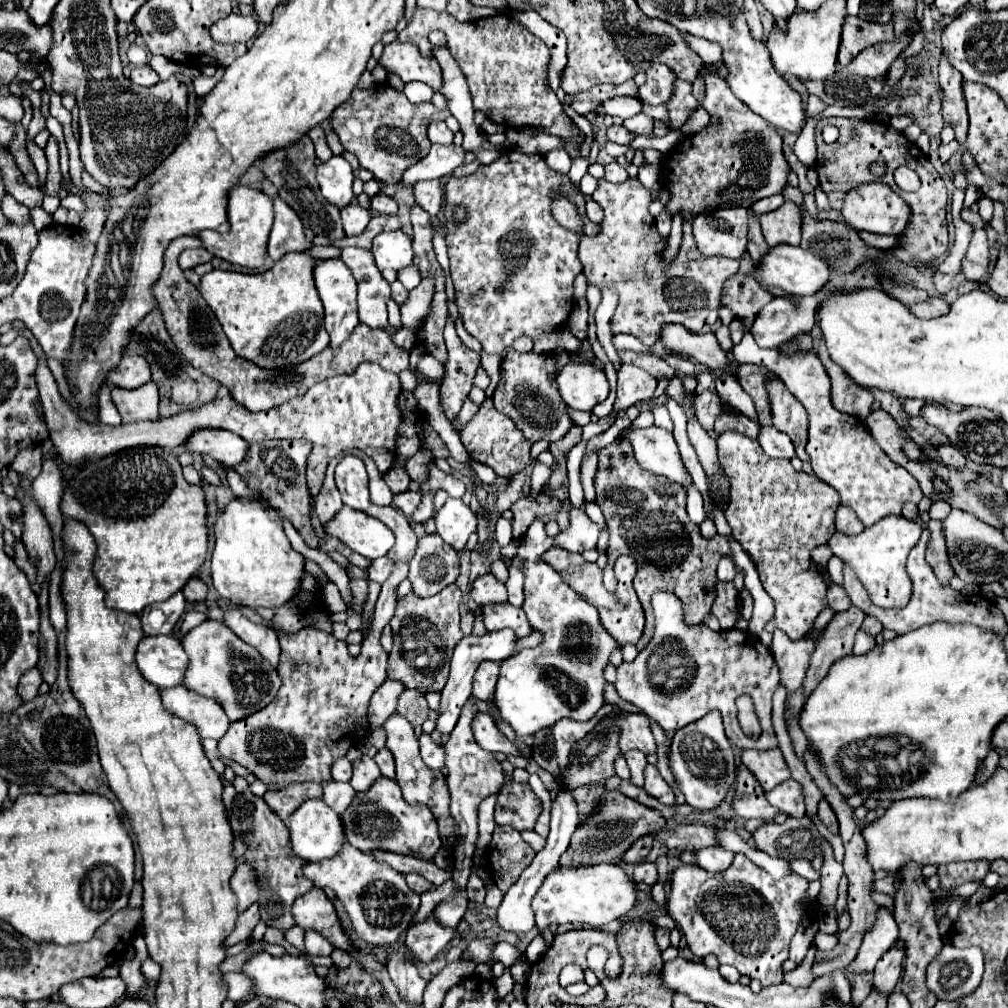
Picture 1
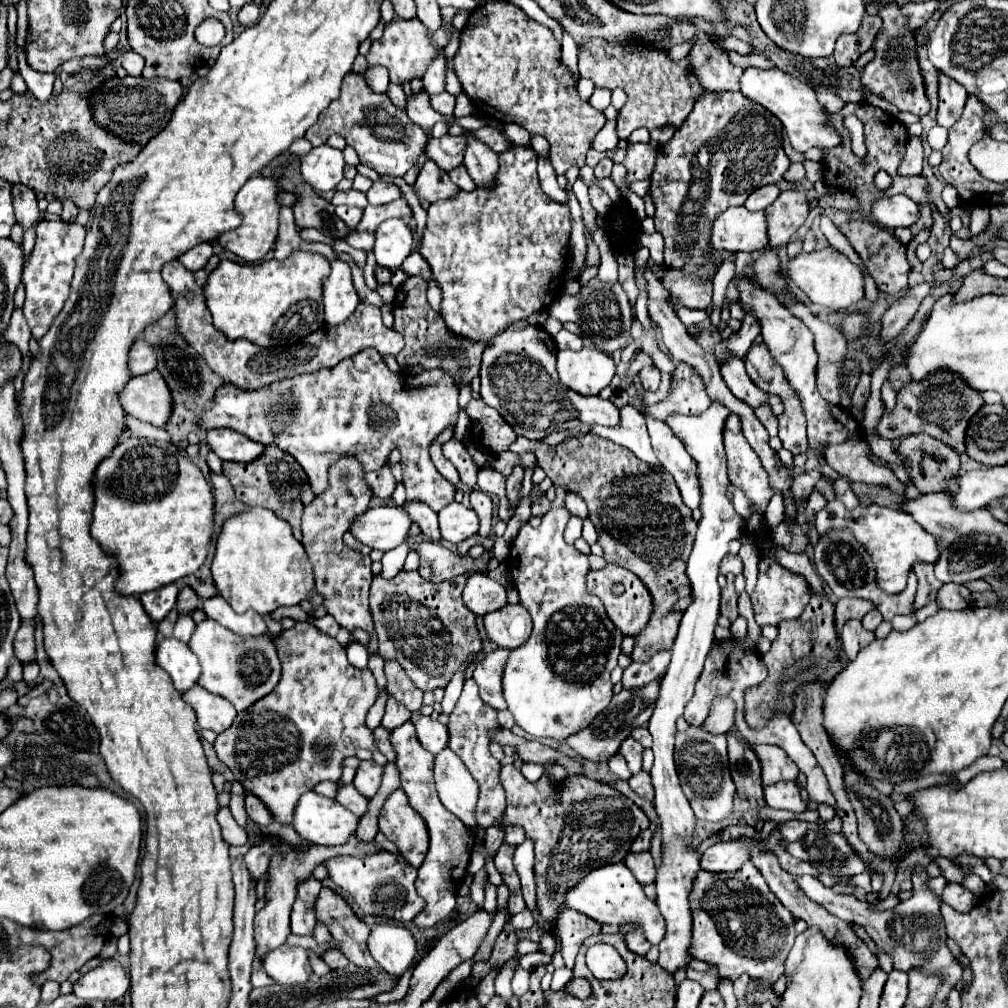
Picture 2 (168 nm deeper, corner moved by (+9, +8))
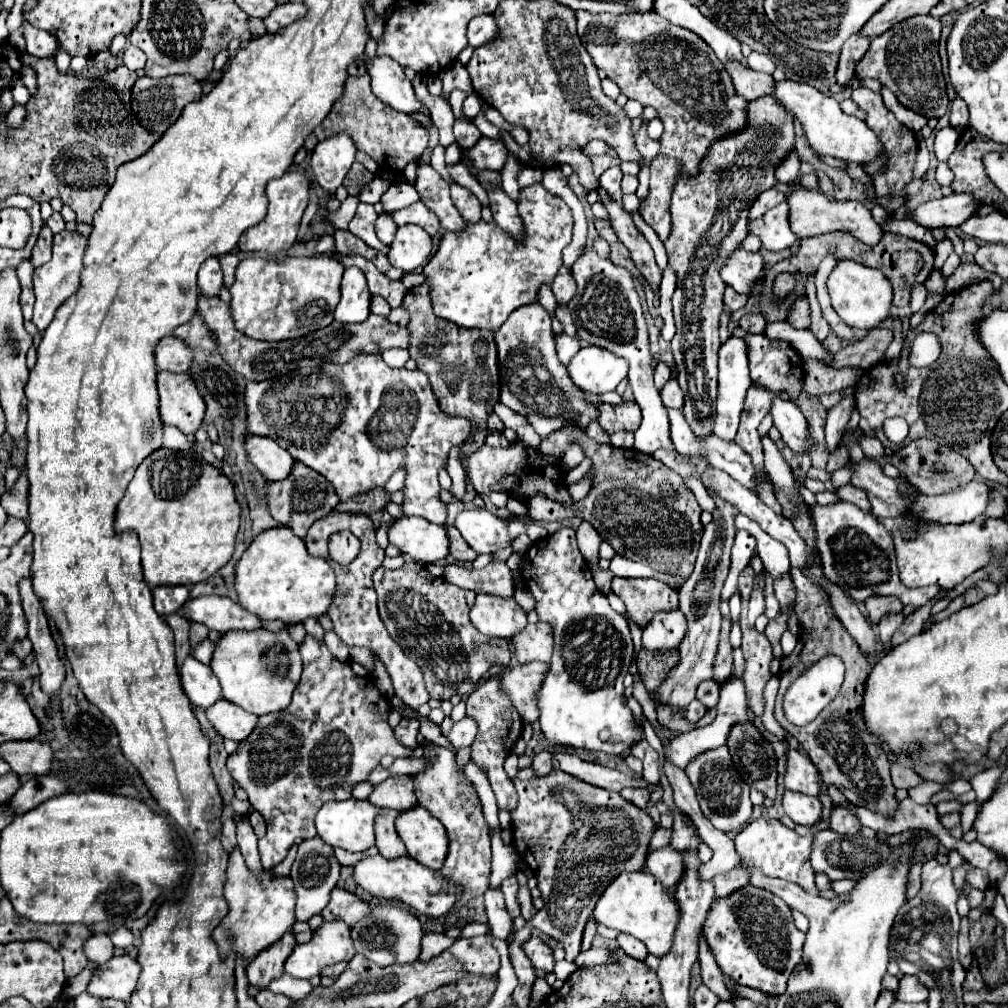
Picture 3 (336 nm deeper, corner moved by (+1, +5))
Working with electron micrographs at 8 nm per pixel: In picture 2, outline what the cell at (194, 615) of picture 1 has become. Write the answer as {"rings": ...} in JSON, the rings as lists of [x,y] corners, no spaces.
{"rings":[[[185,615],[185,617],[179,617],[179,621],[175,623],[173,637],[179,639],[179,641],[183,641],[183,643],[189,643],[193,631],[195,631],[195,621],[191,619],[191,615]]]}

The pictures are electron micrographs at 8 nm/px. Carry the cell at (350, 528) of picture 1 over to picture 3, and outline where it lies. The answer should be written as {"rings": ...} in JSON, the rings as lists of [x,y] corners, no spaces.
{"rings":[[[399,516],[393,520],[393,524],[387,530],[387,538],[389,544],[397,546],[401,554],[413,558],[415,562],[437,562],[447,558],[449,554],[449,540],[445,534],[443,526],[437,524],[429,524],[429,520],[421,520],[419,516]]]}

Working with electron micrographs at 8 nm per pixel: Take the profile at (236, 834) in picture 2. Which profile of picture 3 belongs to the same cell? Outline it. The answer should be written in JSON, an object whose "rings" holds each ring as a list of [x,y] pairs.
{"rings":[[[239,848],[229,854],[225,900],[229,902],[229,914],[213,932],[217,944],[221,944],[221,952],[241,952],[245,958],[253,958],[257,952],[277,942],[285,930],[295,924],[295,892],[291,878],[275,876],[272,869],[263,870],[261,876],[251,874]]]}

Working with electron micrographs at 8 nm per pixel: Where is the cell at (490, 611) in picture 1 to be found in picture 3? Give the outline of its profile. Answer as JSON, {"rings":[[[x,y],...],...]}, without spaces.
{"rings":[[[545,622],[537,624],[527,624],[517,636],[511,640],[513,648],[513,658],[517,662],[531,662],[531,660],[541,660],[549,662],[551,652],[553,652],[553,630]]]}

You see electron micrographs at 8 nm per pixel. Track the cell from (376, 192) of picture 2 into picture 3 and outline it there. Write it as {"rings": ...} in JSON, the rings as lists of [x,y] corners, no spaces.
{"rings":[[[403,182],[403,184],[393,184],[383,196],[381,196],[381,204],[383,204],[383,210],[389,212],[389,210],[401,210],[401,208],[407,208],[411,206],[413,202],[419,200],[419,194],[417,190]]]}

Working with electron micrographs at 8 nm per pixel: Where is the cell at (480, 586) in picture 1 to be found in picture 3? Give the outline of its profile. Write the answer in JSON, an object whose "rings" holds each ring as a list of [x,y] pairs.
{"rings":[[[477,594],[471,608],[471,622],[485,636],[511,638],[527,626],[527,614],[515,598],[505,600],[501,596]]]}

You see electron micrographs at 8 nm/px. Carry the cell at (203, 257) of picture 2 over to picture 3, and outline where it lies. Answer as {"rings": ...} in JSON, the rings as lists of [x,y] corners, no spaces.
{"rings":[[[209,258],[205,260],[205,264],[201,264],[199,268],[199,288],[203,294],[207,296],[215,296],[219,294],[219,288],[223,284],[223,274],[219,268],[219,258]]]}

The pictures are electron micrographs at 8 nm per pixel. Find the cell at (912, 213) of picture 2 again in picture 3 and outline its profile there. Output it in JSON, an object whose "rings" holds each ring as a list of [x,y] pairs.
{"rings":[[[949,194],[939,200],[929,200],[919,204],[911,212],[911,220],[923,228],[939,228],[939,226],[961,226],[969,220],[979,202],[971,194]]]}

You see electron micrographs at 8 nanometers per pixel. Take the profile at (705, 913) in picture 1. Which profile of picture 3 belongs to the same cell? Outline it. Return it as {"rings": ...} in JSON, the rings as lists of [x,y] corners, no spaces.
{"rings":[[[747,884],[727,898],[715,898],[703,924],[705,940],[721,972],[735,984],[781,996],[787,978],[801,962],[805,932],[797,930],[791,908],[773,892]]]}

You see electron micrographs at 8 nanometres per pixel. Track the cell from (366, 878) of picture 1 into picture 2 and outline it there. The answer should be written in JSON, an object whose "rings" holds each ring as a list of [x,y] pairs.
{"rings":[[[373,851],[361,857],[343,855],[343,857],[333,857],[325,861],[325,865],[329,869],[329,879],[341,889],[349,891],[365,915],[379,915],[379,917],[385,915],[385,919],[409,923],[425,907],[425,901],[415,891],[417,869],[399,861],[395,853]]]}

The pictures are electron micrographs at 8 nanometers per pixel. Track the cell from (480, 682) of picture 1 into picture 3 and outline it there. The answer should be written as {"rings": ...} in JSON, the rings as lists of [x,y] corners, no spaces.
{"rings":[[[529,662],[529,664],[517,664],[513,668],[505,668],[499,676],[499,688],[501,694],[509,696],[511,704],[517,708],[519,716],[531,724],[537,720],[539,710],[533,704],[537,686],[541,684],[549,664],[545,662]]]}

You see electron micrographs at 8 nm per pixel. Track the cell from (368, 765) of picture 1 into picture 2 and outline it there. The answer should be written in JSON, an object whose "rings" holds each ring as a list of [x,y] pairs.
{"rings":[[[363,761],[353,785],[363,797],[373,799],[381,787],[381,779],[383,779],[383,767],[379,767],[375,761]]]}

